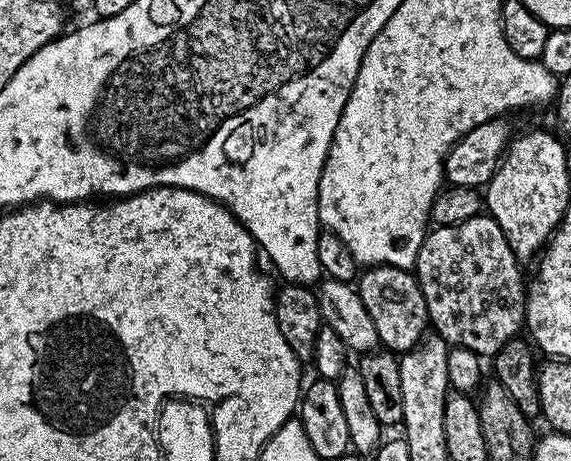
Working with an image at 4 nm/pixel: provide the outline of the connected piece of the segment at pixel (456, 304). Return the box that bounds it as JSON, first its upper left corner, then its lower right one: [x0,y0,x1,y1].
[413,214,527,358]

